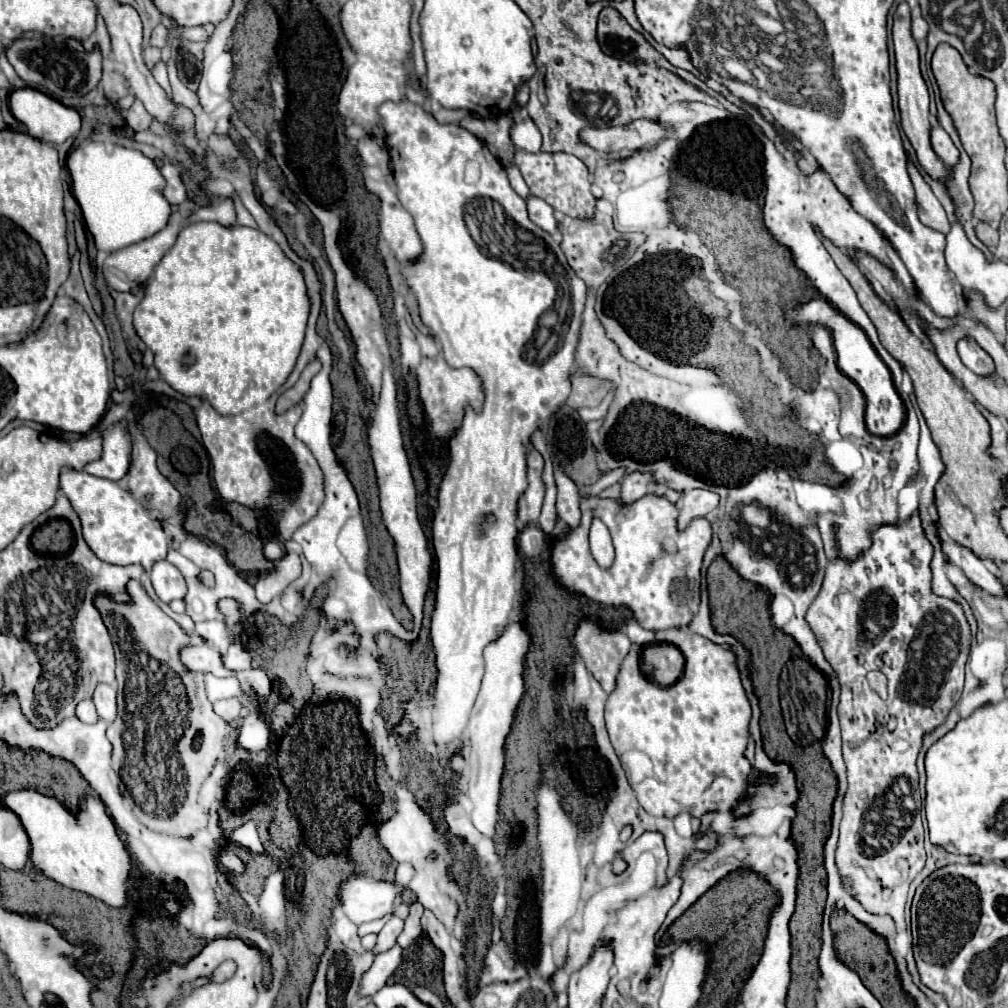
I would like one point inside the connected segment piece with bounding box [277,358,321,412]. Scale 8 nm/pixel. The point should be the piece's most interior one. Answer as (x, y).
(294, 395)

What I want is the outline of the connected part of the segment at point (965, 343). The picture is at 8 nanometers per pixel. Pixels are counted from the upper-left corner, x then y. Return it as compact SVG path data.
M961 338L957 342L957 352L959 352L959 358L963 360L963 364L973 370L977 376L983 376L983 378L989 378L995 374L995 362L993 358L973 340L973 338Z

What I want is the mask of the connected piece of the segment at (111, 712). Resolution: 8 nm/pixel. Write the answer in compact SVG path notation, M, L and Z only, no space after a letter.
M97 684L97 688L95 688L92 699L95 702L95 708L97 708L99 720L103 720L105 724L115 720L115 708L117 708L115 694L117 694L117 690L109 684Z

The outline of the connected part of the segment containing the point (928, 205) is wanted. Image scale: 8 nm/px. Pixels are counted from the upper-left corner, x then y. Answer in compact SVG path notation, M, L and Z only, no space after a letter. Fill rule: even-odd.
M909 164L909 176L913 180L915 186L915 196L917 196L917 210L919 210L919 220L937 230L947 234L949 232L949 220L947 214L943 210L943 206L939 204L939 200L933 196L931 188L927 186L927 182L923 180L923 176L917 172L917 168L913 164Z

